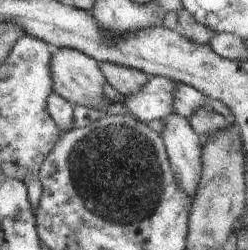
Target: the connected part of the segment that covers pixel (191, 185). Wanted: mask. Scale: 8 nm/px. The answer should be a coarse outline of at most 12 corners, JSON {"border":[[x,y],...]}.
{"border":[[170,113],[161,136],[174,181],[192,199],[203,163],[199,134]]}

